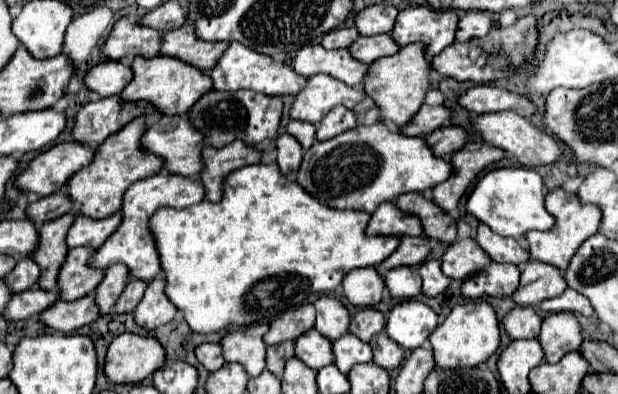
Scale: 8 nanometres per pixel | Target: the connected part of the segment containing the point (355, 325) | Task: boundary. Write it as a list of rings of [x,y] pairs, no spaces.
[[[363,308],[353,316],[349,332],[361,338],[363,342],[369,342],[383,328],[385,328],[385,316],[375,308]]]

